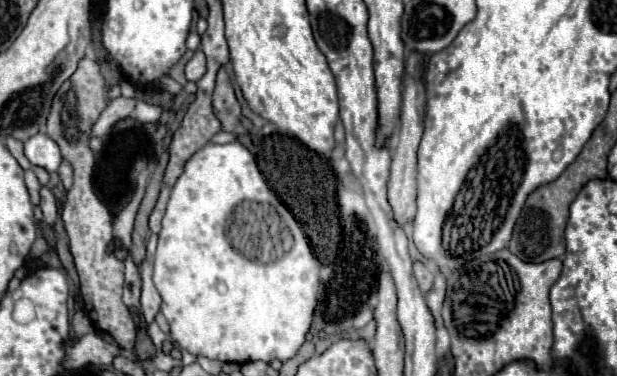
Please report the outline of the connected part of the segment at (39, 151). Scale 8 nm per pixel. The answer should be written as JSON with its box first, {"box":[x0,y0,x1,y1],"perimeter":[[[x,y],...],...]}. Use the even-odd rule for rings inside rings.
{"box":[25,134,61,172],"perimeter":[[[35,134],[25,142],[25,156],[31,164],[45,168],[47,172],[57,172],[61,164],[61,152],[59,146],[47,136],[47,134]]]}

